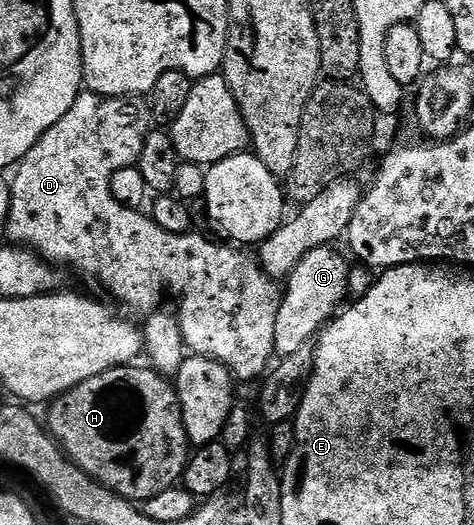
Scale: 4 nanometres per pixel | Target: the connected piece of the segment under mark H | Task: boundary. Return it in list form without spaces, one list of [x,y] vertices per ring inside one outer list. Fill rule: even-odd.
[[[138,366],[112,368],[98,377],[90,377],[90,381],[82,381],[82,385],[51,404],[46,427],[64,454],[91,479],[126,500],[147,501],[181,482],[190,444],[175,386],[147,366]]]

